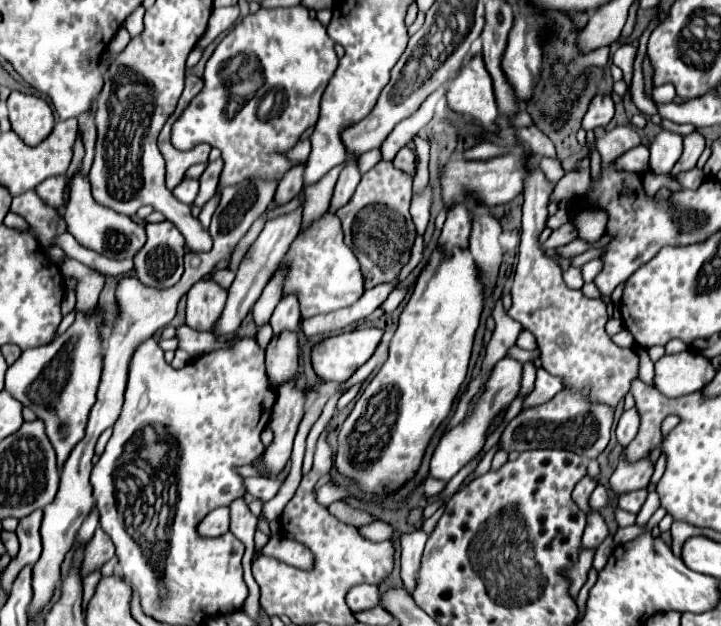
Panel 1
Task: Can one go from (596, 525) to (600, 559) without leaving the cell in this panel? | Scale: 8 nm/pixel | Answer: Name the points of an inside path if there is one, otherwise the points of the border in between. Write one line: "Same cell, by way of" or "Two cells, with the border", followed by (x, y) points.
Two cells, with the border (595, 551), (605, 542), (610, 532)

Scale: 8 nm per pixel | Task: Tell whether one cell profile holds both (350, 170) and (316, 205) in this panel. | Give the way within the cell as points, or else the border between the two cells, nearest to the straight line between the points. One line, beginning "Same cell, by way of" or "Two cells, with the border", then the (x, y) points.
Two cells, with the border (328, 213), (330, 201), (333, 197), (337, 180), (339, 179), (340, 173), (343, 171), (345, 164)

